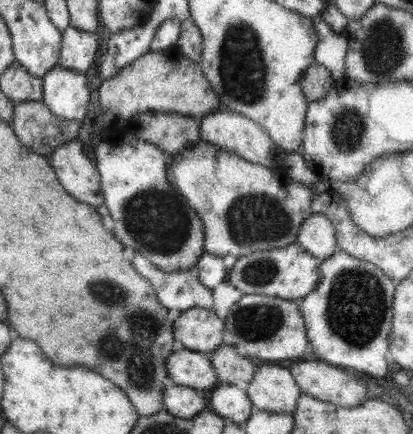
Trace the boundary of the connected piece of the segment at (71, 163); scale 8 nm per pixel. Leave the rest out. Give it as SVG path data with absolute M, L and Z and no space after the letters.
M71 140L58 145L49 157L58 181L72 197L92 207L104 203L100 172L90 157L84 154L84 147L80 143Z

